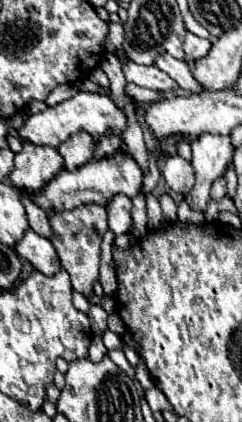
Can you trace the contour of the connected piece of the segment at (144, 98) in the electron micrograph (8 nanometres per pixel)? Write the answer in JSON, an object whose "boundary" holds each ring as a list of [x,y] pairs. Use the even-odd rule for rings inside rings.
{"boundary":[[[128,83],[128,85],[126,85],[126,93],[128,93],[134,101],[142,101],[142,103],[152,103],[152,101],[160,99],[160,93],[150,91],[150,89],[144,89],[144,87],[136,87],[134,83]]]}

